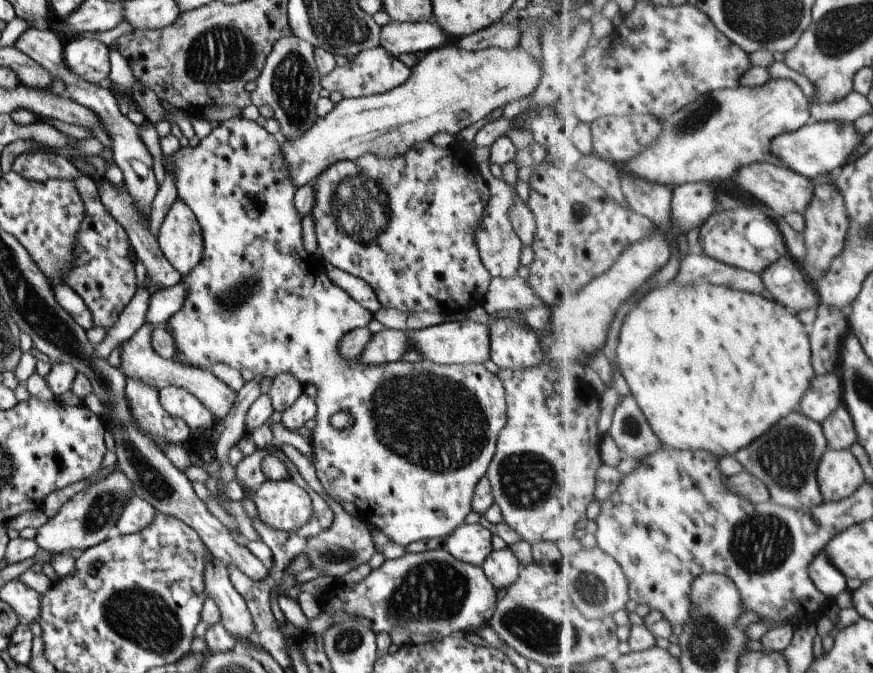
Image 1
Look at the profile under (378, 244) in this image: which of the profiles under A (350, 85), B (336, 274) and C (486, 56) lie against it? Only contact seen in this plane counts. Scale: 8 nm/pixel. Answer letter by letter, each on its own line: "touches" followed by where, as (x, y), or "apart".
A: apart
B: touches (358, 277)
C: touches (369, 153)

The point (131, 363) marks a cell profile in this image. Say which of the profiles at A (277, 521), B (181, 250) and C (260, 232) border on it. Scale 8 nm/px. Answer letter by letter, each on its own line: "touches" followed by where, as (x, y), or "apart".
A: apart
B: apart
C: touches (191, 365)

